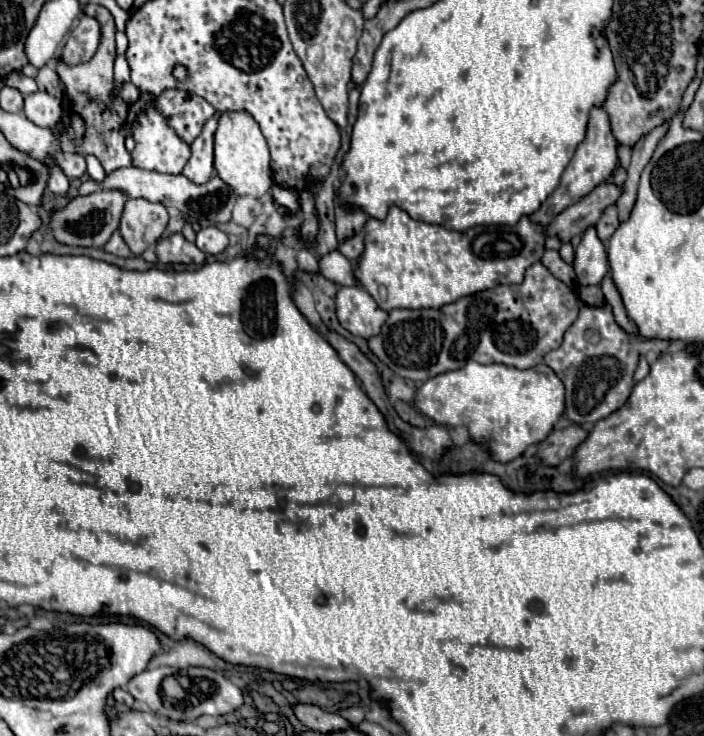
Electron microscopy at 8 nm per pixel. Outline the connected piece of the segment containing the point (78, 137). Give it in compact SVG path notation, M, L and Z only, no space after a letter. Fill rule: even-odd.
M88 5L84 9L84 13L96 17L96 21L100 23L100 45L94 53L94 57L88 63L82 65L74 65L68 67L64 63L56 63L56 71L58 75L64 79L64 85L70 93L70 107L66 111L66 129L60 133L60 143L64 143L62 151L78 151L82 155L96 155L104 167L104 171L114 171L116 167L128 167L130 163L130 155L124 147L124 137L130 133L130 125L132 119L136 119L136 111L140 111L142 107L146 107L146 101L152 99L154 95L142 93L136 87L132 87L132 83L124 85L122 93L116 99L110 99L110 91L112 91L112 65L116 59L116 47L114 47L114 35L116 35L116 25L114 19L110 15L110 11L106 7L96 7L96 5Z

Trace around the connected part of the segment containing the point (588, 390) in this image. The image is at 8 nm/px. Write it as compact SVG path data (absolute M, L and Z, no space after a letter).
M608 303L600 307L582 305L578 319L564 333L562 345L544 357L544 363L554 369L566 387L564 417L584 429L590 429L596 421L620 409L632 391L632 377L640 355L646 355L648 351L660 351L662 355L668 347L670 341L664 339L642 339L640 335L628 335L616 323Z

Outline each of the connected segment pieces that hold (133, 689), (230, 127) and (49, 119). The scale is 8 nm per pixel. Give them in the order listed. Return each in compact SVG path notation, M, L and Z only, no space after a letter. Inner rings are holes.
M174 667L146 669L146 671L142 671L130 679L128 691L134 699L144 701L154 713L158 713L164 707L162 697L160 697L160 683L168 675L174 675Z
M244 111L222 113L214 135L214 171L236 193L260 199L272 187L270 153L258 123Z
M36 91L24 97L24 115L38 127L56 127L62 121L62 101L46 91Z

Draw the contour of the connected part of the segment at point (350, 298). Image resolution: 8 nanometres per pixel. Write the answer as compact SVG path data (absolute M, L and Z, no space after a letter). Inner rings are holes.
M340 287L336 293L336 315L340 325L352 335L364 339L378 335L380 327L388 319L388 313L382 311L376 301L362 287Z

